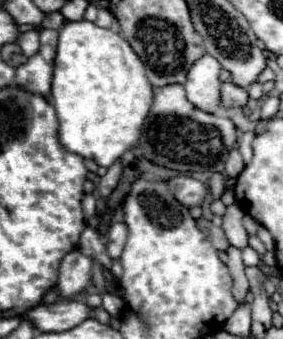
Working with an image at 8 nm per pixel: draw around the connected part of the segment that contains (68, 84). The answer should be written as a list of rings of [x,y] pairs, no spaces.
[[[78,20],[66,22],[60,30],[50,100],[54,102],[58,116],[58,142],[62,148],[82,158],[92,158],[96,164],[108,168],[116,158],[120,158],[138,142],[142,124],[152,106],[152,86],[146,78],[144,62],[118,32],[100,28],[88,20]]]

